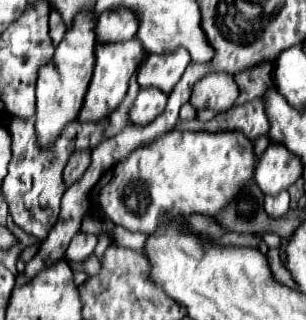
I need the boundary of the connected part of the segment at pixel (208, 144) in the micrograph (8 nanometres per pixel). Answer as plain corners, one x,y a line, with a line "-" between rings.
169,131
105,171
93,187
93,203
115,225
151,233
159,213
219,215
253,177
257,155
253,141
239,131

